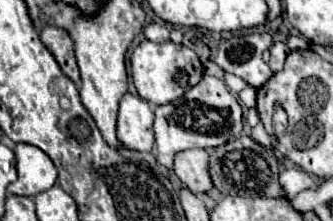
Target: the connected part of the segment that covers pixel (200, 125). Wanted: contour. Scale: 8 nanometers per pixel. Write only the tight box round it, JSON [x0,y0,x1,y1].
[154,75,242,167]

